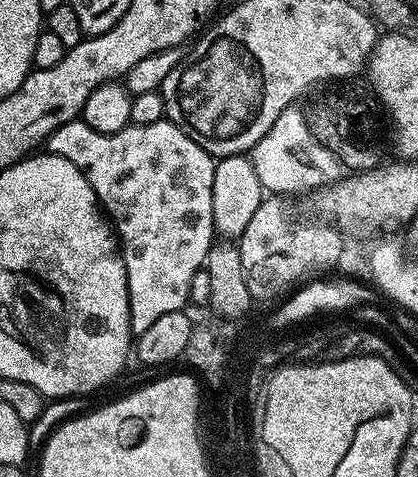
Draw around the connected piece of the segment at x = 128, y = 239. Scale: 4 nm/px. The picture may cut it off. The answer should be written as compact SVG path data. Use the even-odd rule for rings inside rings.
M83 120L67 122L53 131L46 139L46 150L49 154L57 154L66 160L70 160L70 164L74 164L74 168L78 168L82 172L82 176L86 176L90 188L96 193L96 200L100 203L103 213L107 215L111 225L114 227L114 233L118 239L118 245L124 259L126 276L128 277L128 308L132 317L131 327L133 335L139 336L142 332L146 332L146 328L150 328L150 324L154 324L154 320L159 320L162 316L166 316L166 312L184 310L190 302L190 280L194 280L194 272L202 269L208 250L212 247L214 241L212 189L214 188L214 168L216 167L216 162L213 155L208 154L198 144L194 144L194 140L190 140L190 136L186 136L186 132L182 132L182 128L178 128L173 122L167 120L155 122L154 124L142 124L141 126L129 124L126 128L122 128L113 134L94 132L94 128L87 126Z

